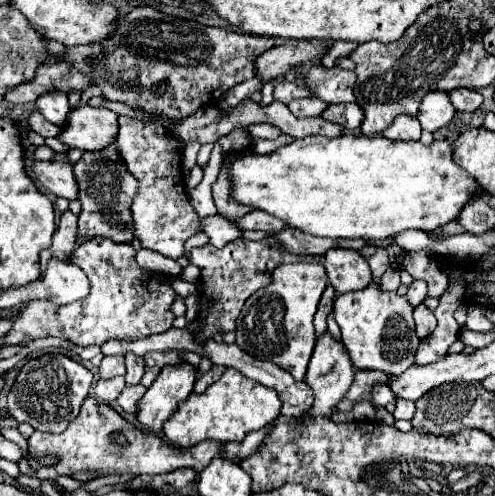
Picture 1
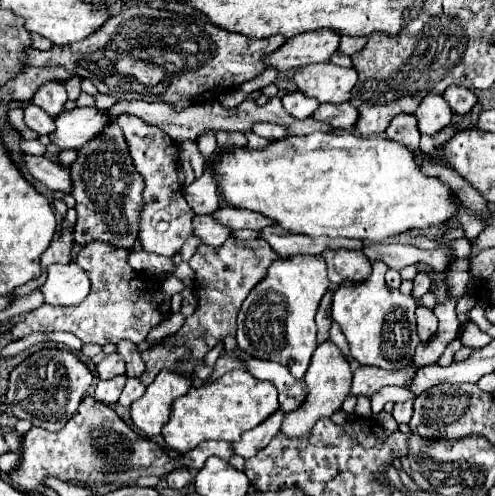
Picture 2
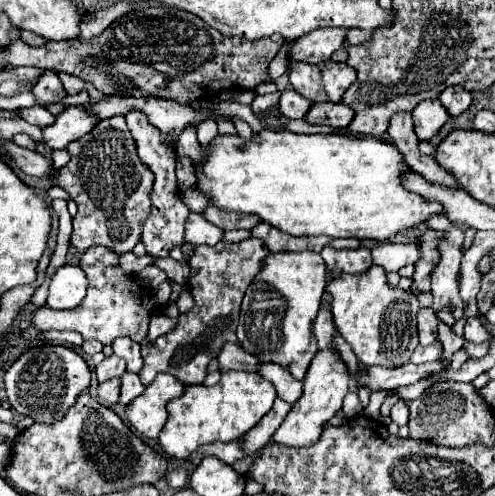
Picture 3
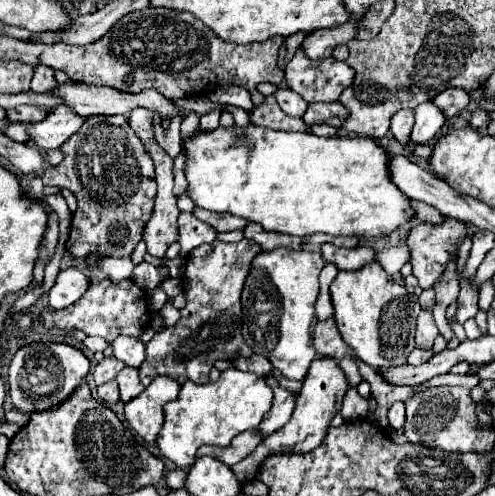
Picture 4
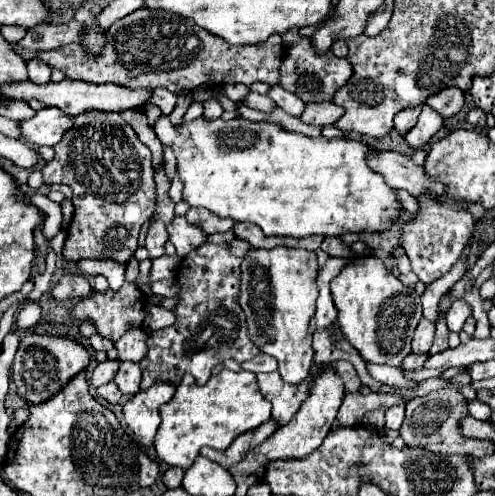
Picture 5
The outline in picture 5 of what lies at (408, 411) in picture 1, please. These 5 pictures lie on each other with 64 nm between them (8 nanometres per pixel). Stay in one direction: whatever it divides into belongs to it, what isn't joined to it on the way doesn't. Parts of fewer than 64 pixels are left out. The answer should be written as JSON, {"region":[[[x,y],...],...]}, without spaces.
{"region":[[[396,404],[386,410],[386,428],[398,430],[404,420],[404,404]]]}

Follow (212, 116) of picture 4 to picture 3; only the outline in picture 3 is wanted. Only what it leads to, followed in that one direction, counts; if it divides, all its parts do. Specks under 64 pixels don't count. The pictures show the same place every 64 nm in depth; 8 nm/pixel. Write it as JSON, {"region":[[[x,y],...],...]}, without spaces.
{"region":[[[206,120],[204,124],[200,124],[200,128],[198,128],[198,142],[200,142],[202,148],[208,148],[214,142],[216,136],[218,136],[218,128],[216,128],[214,120]]]}

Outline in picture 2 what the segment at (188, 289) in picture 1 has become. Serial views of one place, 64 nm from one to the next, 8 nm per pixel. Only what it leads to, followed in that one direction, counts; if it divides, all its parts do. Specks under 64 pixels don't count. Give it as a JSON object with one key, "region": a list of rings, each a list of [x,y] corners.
{"region":[[[168,276],[164,282],[162,282],[162,290],[164,290],[164,294],[176,294],[176,292],[182,292],[186,286],[178,280],[178,278],[174,278],[174,276]]]}

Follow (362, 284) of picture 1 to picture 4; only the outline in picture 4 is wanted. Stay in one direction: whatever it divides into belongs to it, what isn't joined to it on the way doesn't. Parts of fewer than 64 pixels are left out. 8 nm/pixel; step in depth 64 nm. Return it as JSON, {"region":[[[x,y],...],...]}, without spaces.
{"region":[[[322,244],[322,256],[332,262],[338,270],[360,270],[362,266],[374,262],[374,250],[368,246],[358,248],[336,248],[332,244]]]}

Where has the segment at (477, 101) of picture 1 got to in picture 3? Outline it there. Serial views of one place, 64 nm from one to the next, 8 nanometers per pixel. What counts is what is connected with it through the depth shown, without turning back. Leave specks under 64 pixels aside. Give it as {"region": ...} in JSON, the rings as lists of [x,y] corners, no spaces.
{"region":[[[446,88],[442,94],[440,94],[440,100],[442,104],[446,106],[446,110],[450,112],[450,116],[458,116],[462,112],[468,110],[468,106],[472,104],[472,94],[466,92],[464,88]]]}

